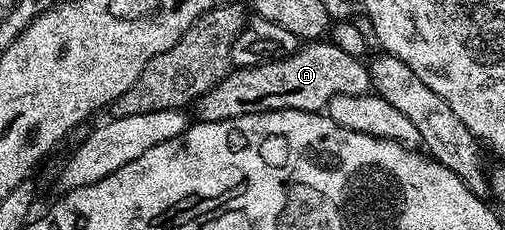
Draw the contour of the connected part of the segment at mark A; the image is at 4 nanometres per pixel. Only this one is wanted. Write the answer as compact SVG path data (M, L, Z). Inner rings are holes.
M309 41L285 59L230 70L219 85L195 100L196 118L203 123L214 123L251 113L287 109L321 113L328 108L331 97L363 95L370 87L369 68L360 58L343 52L330 41Z

